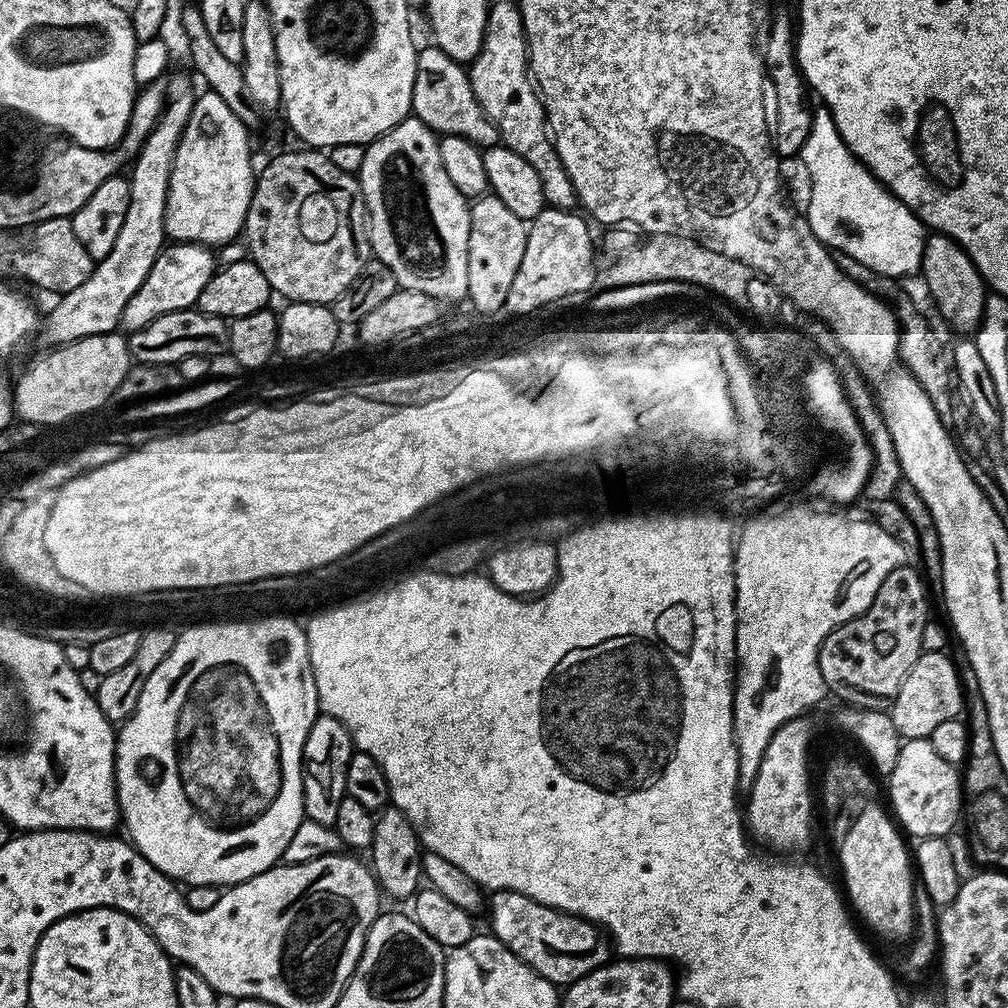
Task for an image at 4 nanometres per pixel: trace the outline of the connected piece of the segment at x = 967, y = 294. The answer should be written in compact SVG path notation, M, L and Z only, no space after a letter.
M929 235L924 241L922 275L929 283L930 294L952 332L975 333L984 318L986 285L984 279L980 277L979 270L974 266L974 262L966 254L966 250L962 250L962 246L948 236Z

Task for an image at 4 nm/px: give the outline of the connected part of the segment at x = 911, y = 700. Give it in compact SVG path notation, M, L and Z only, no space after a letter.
M921 652L918 662L906 674L898 694L893 698L890 705L890 713L894 727L898 735L904 740L923 740L931 737L935 728L947 720L955 720L965 711L964 692L960 689L960 675L956 672L956 665L952 663L951 655L941 652Z

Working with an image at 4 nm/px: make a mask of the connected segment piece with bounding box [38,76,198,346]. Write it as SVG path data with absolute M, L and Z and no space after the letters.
M176 76L172 81L169 79L166 88L170 95L160 112L158 122L149 130L143 146L131 161L132 172L130 171L128 176L130 207L127 208L126 218L122 221L122 231L114 242L114 250L110 250L106 258L95 261L90 278L86 278L82 286L63 293L57 299L60 301L49 310L48 317L45 320L43 317L38 336L41 336L48 346L72 344L82 338L117 331L121 327L126 302L138 292L155 260L166 247L164 211L172 173L172 159L198 95L197 89L192 89L192 80L188 76Z

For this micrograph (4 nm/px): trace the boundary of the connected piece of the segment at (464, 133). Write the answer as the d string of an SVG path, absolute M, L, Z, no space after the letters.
M435 46L421 47L417 51L411 115L417 116L431 132L440 136L466 138L481 150L500 144L500 135L494 122L488 120L478 98L474 98L465 65Z

